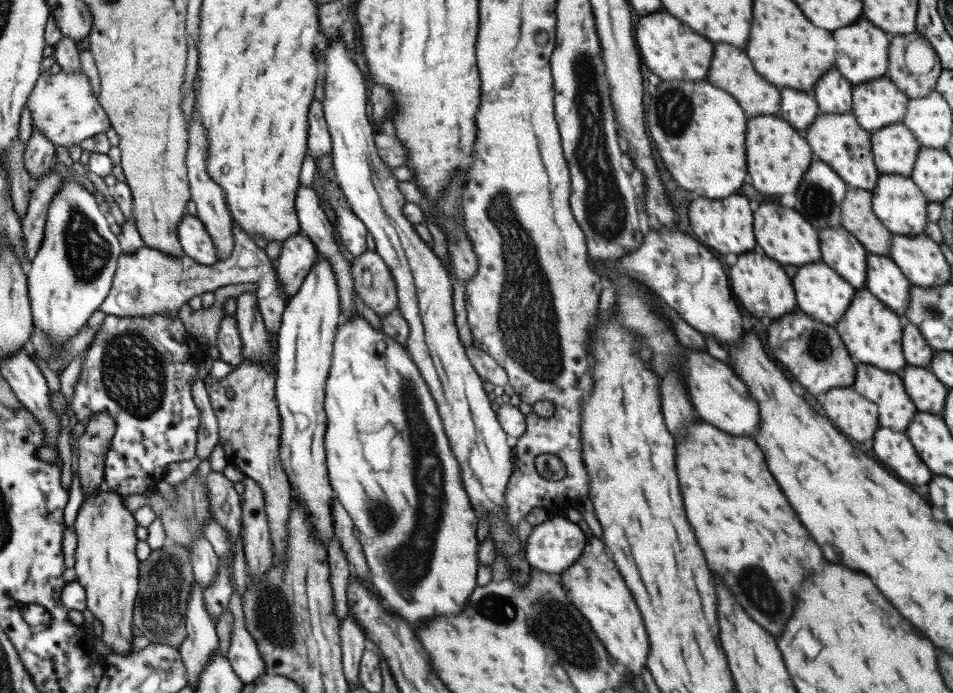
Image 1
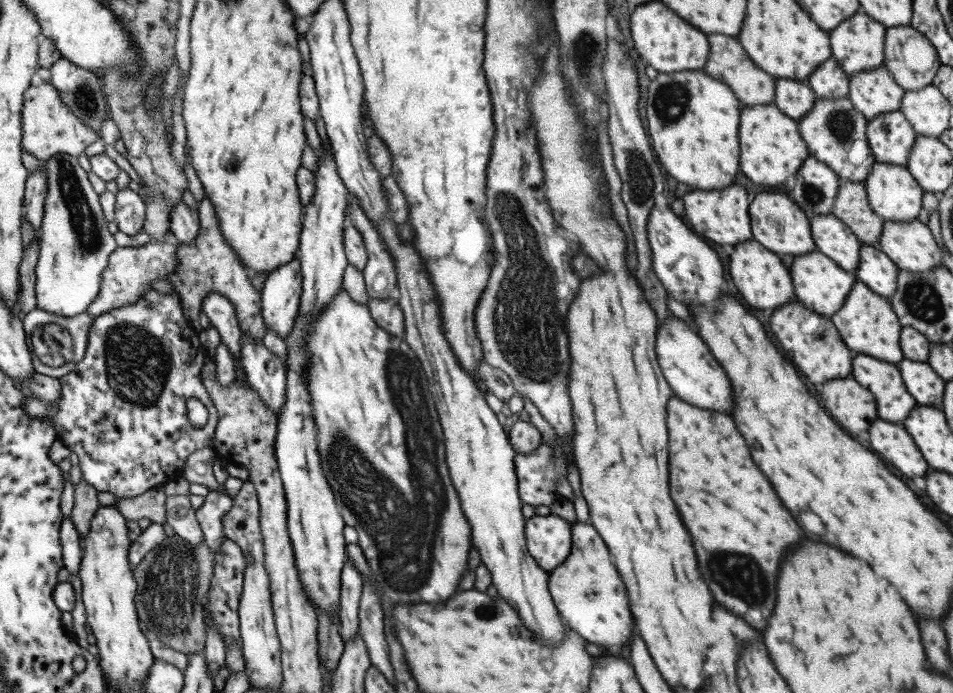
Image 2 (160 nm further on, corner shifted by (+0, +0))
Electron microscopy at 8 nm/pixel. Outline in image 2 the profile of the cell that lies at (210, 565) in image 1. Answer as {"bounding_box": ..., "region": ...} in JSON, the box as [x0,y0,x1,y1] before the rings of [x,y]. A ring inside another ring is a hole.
{"bounding_box":[165,495,203,548],"region":[[[169,495],[165,499],[165,522],[174,534],[189,542],[193,548],[203,544],[203,532],[195,519],[187,495]]]}

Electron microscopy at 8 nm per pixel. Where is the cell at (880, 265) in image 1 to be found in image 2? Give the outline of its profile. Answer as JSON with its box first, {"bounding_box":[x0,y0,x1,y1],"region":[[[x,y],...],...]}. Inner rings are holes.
{"bounding_box":[853,245,897,299],"region":[[[860,245],[858,265],[853,274],[855,281],[889,299],[896,287],[897,271],[896,264],[884,252],[876,247]]]}

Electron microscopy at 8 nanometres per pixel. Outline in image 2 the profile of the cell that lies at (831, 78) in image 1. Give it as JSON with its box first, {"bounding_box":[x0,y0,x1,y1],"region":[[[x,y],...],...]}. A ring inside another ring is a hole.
{"bounding_box":[805,57,848,100],"region":[[[829,57],[809,73],[805,82],[817,100],[839,100],[848,96],[848,77]]]}

